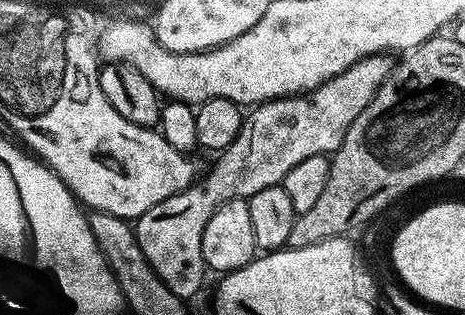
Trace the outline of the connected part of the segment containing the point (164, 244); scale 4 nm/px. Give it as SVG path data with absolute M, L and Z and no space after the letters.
M375 53L352 65L342 75L322 83L310 93L302 93L294 97L279 97L274 101L263 101L245 116L244 126L238 131L234 143L219 154L220 157L212 165L208 174L201 176L189 189L183 189L178 195L170 195L170 199L162 199L162 203L150 207L141 217L135 218L134 228L138 247L142 247L142 255L154 267L154 271L174 291L174 295L191 299L204 285L206 266L202 259L202 231L206 231L206 223L210 223L210 215L222 207L222 203L230 203L230 199L250 198L258 195L265 187L274 187L284 182L286 175L302 159L310 159L310 155L328 157L346 139L346 131L358 119L358 115L374 99L374 95L382 87L394 68L394 61L387 53Z

